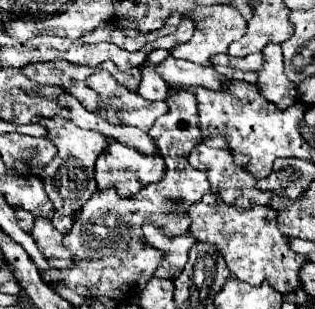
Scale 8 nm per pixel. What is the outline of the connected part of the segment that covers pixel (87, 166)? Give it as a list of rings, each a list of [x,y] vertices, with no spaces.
[[[32,118],[32,122],[40,124],[48,130],[46,138],[50,138],[54,142],[54,146],[58,148],[56,156],[60,158],[60,162],[50,162],[50,166],[40,170],[38,178],[42,180],[44,190],[58,214],[64,214],[64,216],[76,214],[80,210],[80,206],[86,204],[90,200],[90,196],[98,190],[96,180],[94,180],[94,162],[96,162],[98,154],[108,146],[108,138],[102,136],[100,132],[76,128],[66,118]]]

